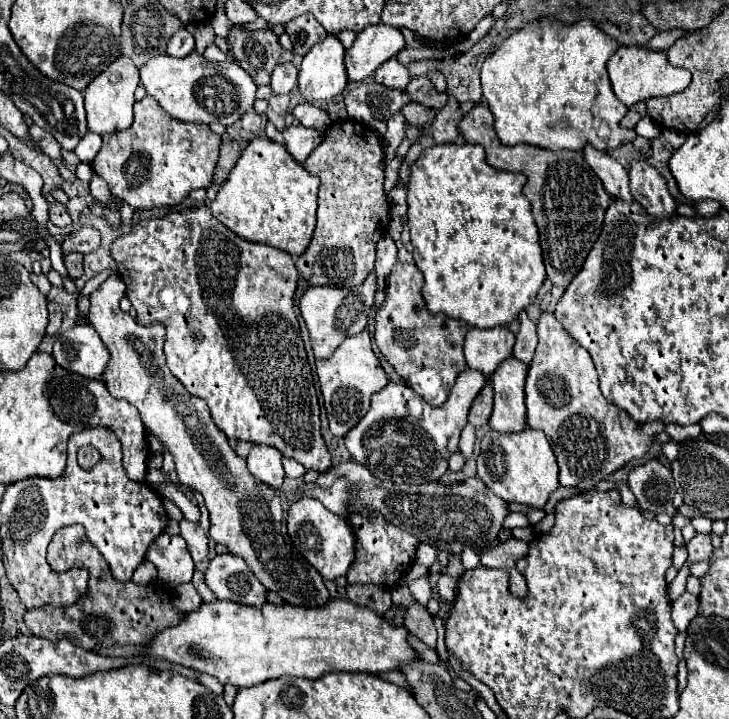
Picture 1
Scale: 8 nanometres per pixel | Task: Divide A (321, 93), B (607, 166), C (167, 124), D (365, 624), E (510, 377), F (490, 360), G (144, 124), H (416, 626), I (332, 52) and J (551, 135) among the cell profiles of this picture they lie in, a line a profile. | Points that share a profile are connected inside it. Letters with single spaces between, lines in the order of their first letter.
A I
B
C G
D
E
F
H
J

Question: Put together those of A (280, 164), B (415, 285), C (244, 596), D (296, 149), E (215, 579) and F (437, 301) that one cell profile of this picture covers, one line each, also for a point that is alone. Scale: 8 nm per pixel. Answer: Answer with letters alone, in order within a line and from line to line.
A
B
C E
D
F

